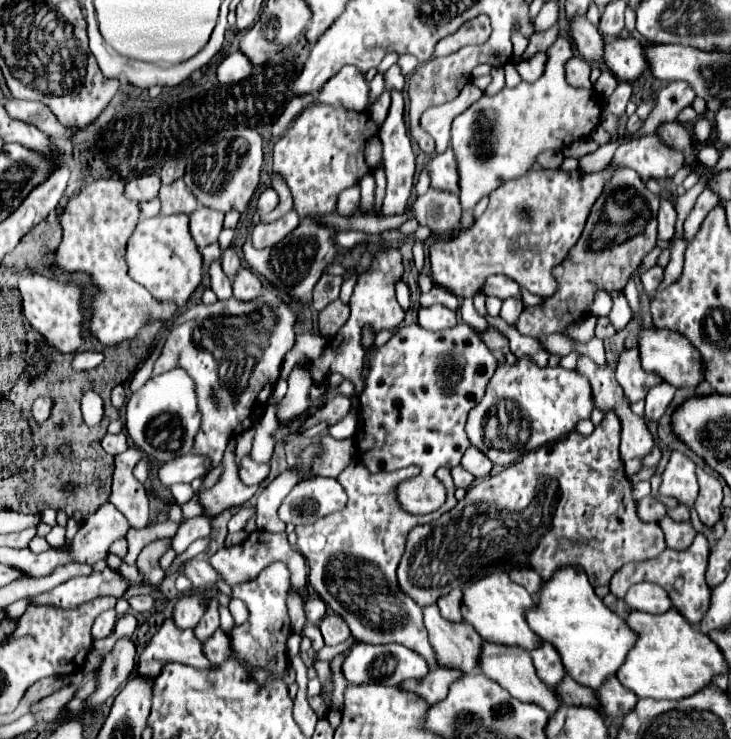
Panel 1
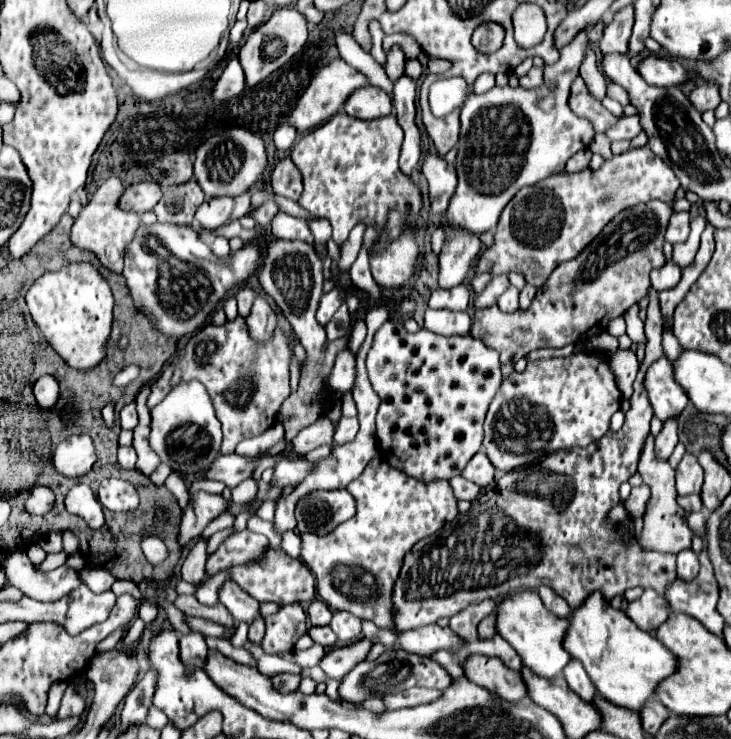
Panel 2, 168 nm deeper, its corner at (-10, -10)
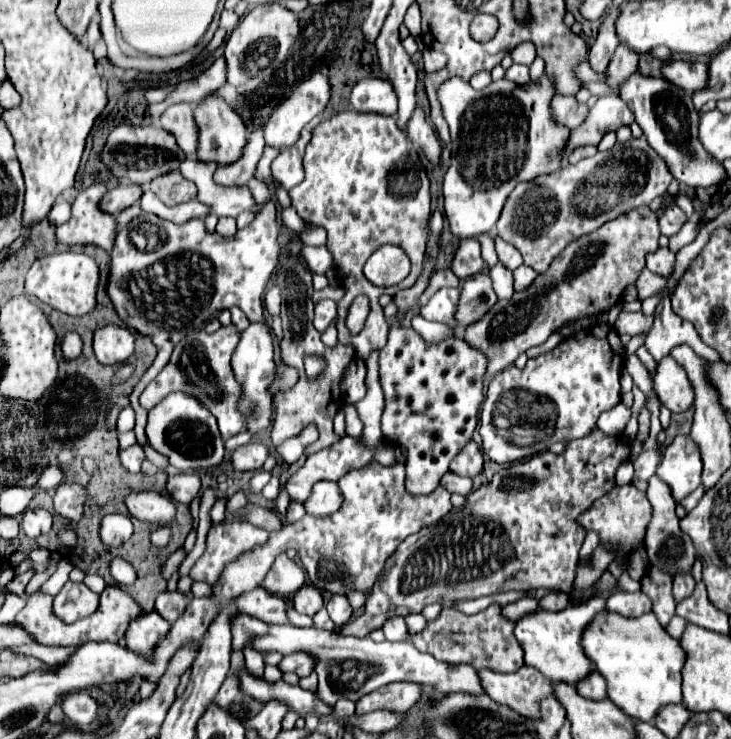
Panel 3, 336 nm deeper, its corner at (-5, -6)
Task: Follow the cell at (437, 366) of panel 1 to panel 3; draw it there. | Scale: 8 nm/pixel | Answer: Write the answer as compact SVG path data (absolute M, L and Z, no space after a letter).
M391 324L389 340L379 352L379 380L385 392L385 412L381 420L383 438L407 450L407 480L405 486L411 494L429 494L439 486L441 476L449 470L451 460L473 438L479 422L479 406L483 402L483 376L487 372L487 356L471 348L461 338L449 336L439 344L423 340L411 326Z

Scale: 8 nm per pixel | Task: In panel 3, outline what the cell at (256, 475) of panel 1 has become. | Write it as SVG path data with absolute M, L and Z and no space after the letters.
M343 436L333 446L311 454L307 462L295 474L291 474L285 488L291 498L295 498L297 502L305 502L305 498L311 494L311 486L321 478L339 478L353 468L367 466L371 460L373 452L365 450L357 442L357 438Z

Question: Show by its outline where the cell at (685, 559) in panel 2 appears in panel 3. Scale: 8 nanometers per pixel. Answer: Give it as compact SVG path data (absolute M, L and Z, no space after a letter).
M679 572L679 576L673 576L673 596L675 602L681 602L683 598L687 598L695 588L695 578L691 576L691 572Z

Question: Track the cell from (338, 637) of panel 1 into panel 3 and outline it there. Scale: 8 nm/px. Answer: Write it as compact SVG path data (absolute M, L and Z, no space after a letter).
M329 596L325 608L327 608L327 612L329 612L329 616L337 628L345 626L353 616L353 608L349 606L347 596Z

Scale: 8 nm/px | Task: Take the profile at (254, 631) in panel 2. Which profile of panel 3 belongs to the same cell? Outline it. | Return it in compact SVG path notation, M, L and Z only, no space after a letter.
M247 648L247 652L243 654L247 672L251 672L253 676L263 676L263 656L259 656L259 652L251 652L251 648Z

